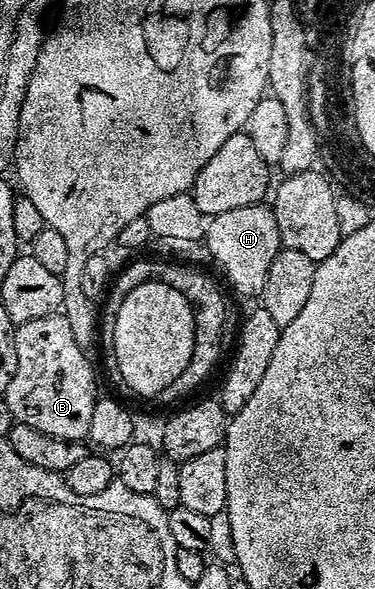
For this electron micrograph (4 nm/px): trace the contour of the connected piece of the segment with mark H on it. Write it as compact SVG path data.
M268 203L239 206L239 210L226 210L225 213L212 217L205 229L204 247L209 247L215 263L221 267L223 275L229 279L229 284L241 296L256 297L267 282L267 270L271 270L271 262L275 262L277 253L283 245L279 238L279 222L275 222L275 214Z

